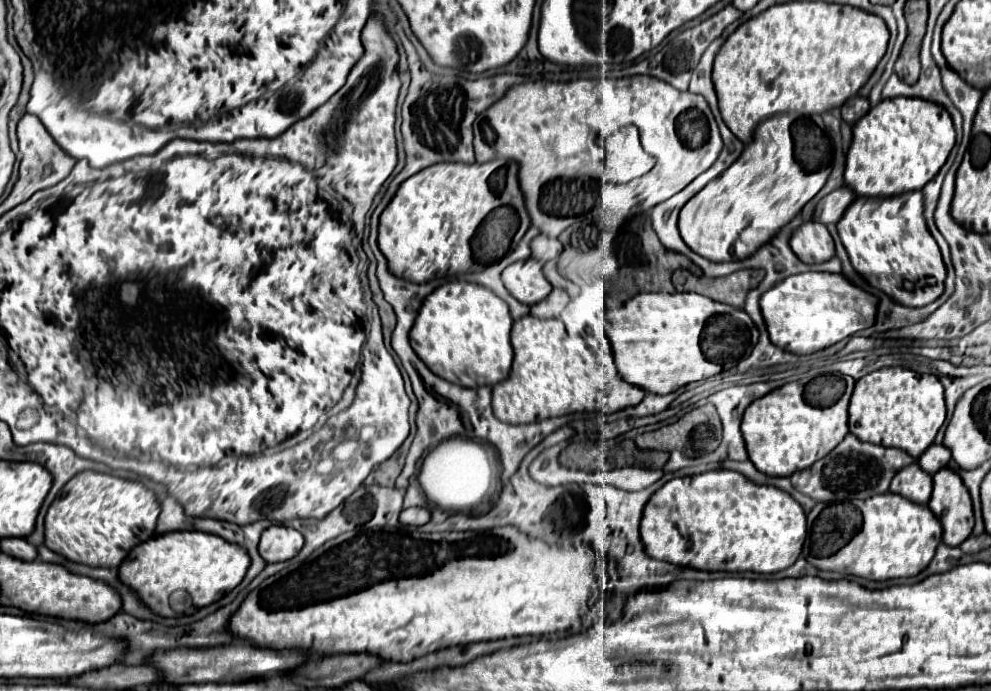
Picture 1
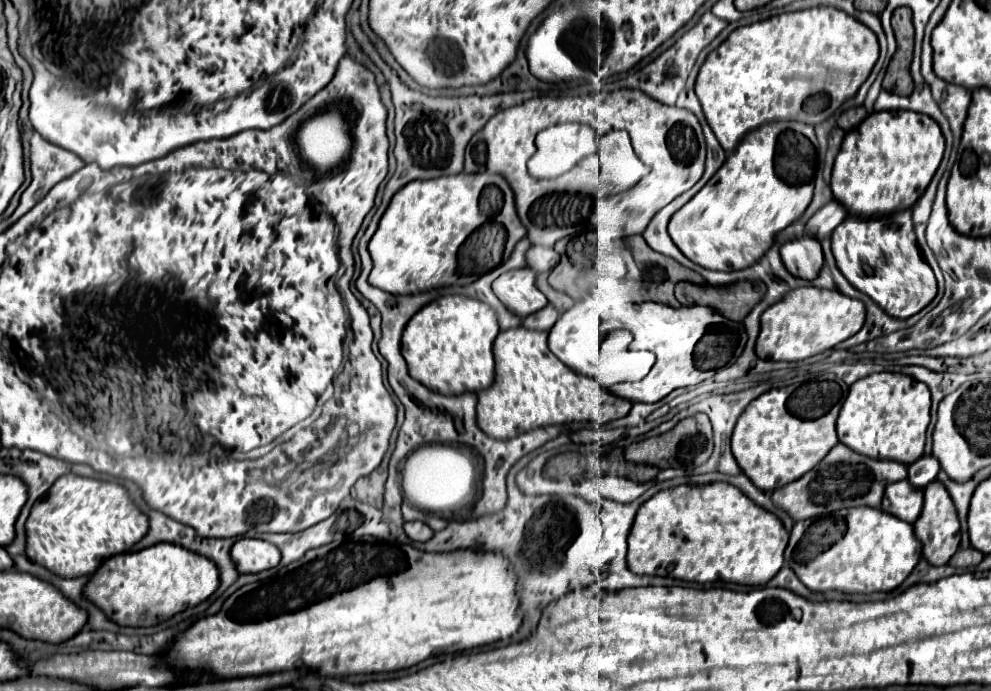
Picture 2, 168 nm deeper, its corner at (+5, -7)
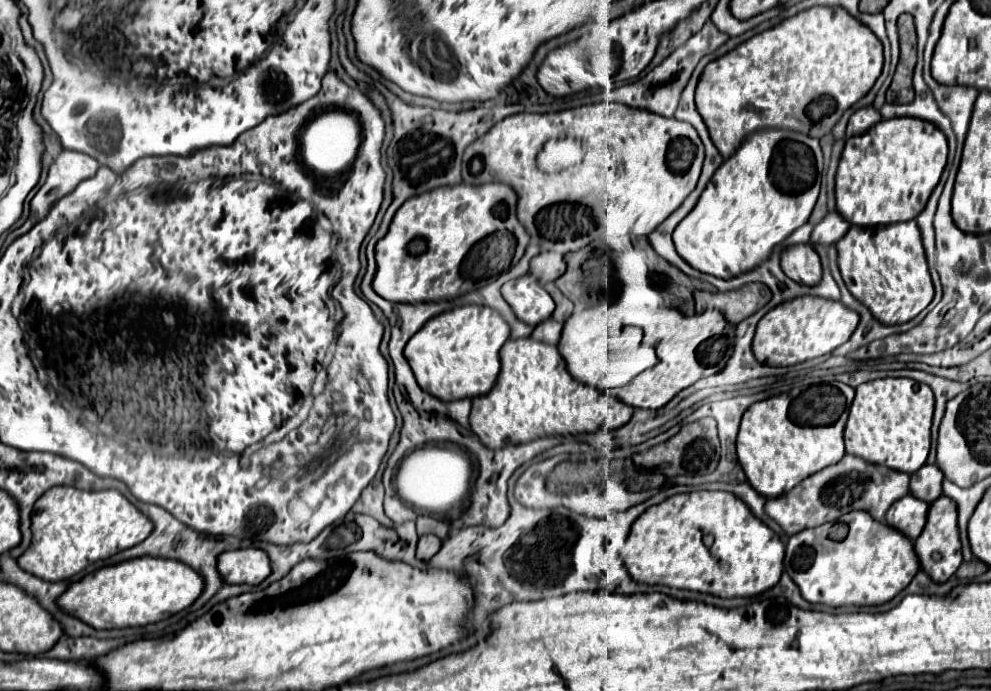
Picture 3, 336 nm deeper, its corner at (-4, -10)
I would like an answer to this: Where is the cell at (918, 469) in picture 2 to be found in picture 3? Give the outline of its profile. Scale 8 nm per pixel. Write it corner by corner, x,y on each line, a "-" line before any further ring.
925,464
915,474
911,474
911,494
931,504
941,496
941,482
943,472
935,464

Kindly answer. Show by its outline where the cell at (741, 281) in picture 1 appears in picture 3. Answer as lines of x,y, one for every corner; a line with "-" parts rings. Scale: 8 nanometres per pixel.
745,284
733,292
717,292
711,298
713,306
719,308
731,324
739,324
771,300
771,290
765,284

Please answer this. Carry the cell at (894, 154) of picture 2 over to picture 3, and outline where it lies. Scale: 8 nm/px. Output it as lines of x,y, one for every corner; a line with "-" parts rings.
891,118
881,120
869,132
853,136
845,142
845,150
837,170
837,212
855,226
885,226
913,220
927,204
933,188
937,186
941,172
947,164
947,140
945,134
929,120
917,118

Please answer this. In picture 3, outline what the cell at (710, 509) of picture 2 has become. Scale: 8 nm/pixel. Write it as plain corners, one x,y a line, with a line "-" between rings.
685,492
645,510
621,550
635,582
709,592
721,598
755,596
773,588
783,572
785,544
731,492

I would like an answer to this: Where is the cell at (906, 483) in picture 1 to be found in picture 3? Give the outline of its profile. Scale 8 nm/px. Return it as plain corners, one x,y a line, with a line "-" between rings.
907,494
901,500
891,504
885,520
889,526
897,528
899,532
903,532
911,540
915,540
925,526
927,510
929,510
929,506
923,500
915,500
915,496

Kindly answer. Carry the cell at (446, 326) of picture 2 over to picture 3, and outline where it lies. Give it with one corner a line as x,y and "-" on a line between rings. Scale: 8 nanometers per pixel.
467,304
431,318
405,346
405,358
419,382
431,396
451,402
487,394
501,370
499,350
509,338
509,324
489,308

